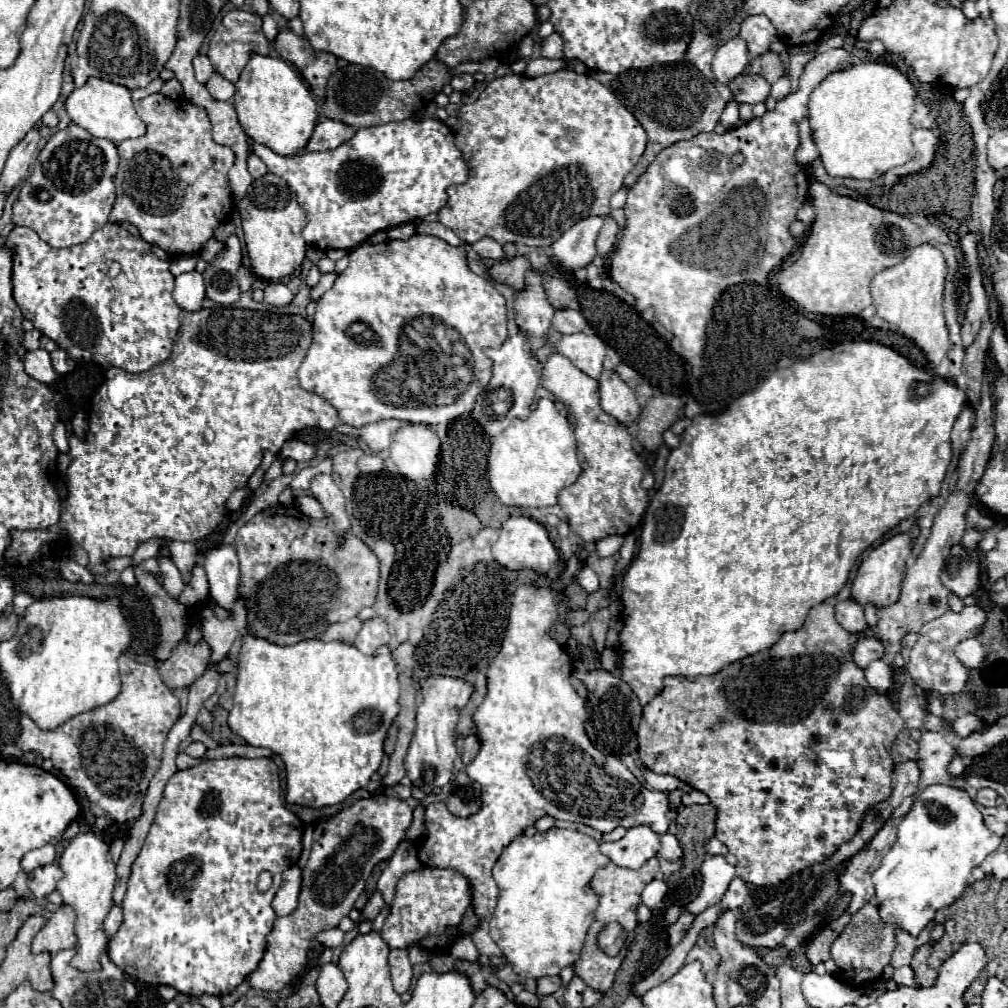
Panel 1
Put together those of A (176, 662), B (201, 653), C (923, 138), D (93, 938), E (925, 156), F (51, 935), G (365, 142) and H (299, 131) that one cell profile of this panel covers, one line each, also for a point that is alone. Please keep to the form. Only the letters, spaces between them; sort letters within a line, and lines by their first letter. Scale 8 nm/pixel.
A B
C E
D
F
G
H

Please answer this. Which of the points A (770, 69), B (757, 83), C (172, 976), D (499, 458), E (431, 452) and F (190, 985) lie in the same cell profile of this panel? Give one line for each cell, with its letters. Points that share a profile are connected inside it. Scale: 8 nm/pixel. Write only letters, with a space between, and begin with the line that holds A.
A
B
C F
D
E

